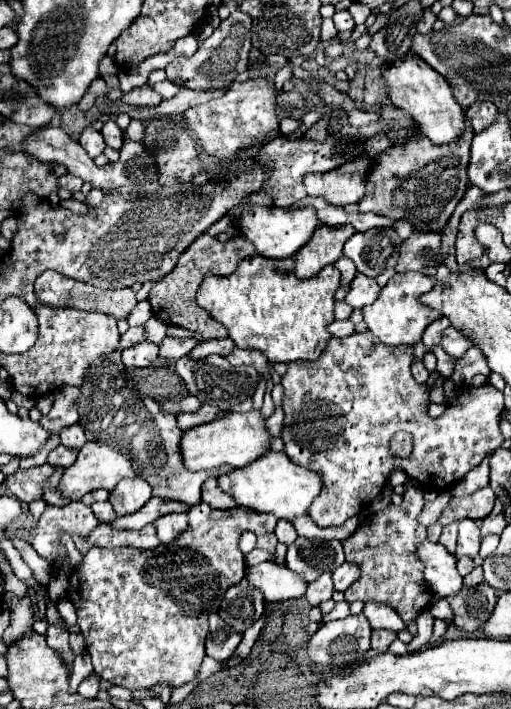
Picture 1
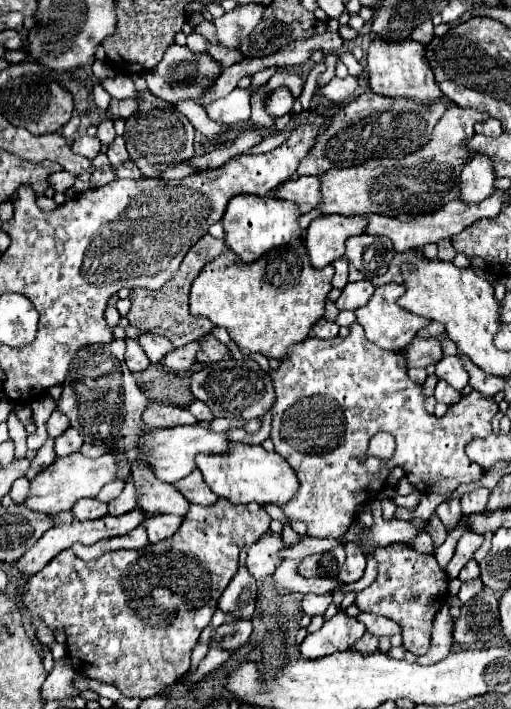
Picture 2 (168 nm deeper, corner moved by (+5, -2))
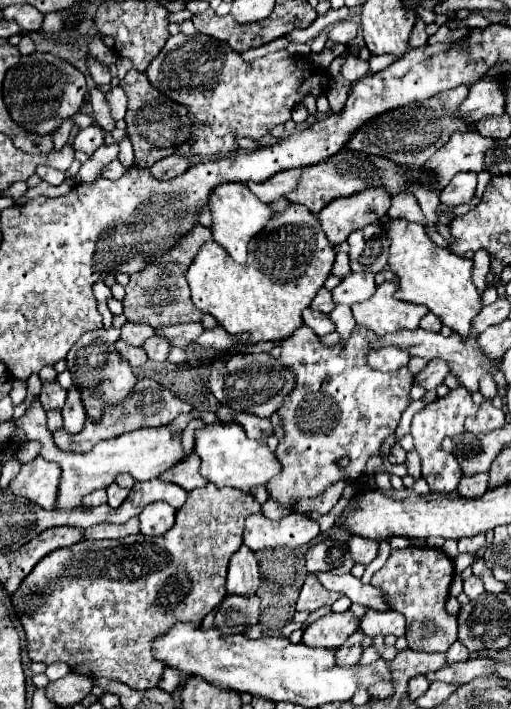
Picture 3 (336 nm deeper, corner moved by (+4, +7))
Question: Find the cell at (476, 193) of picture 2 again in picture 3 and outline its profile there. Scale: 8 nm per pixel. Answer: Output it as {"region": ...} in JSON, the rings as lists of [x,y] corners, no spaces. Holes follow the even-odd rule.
{"region":[[[467,171],[467,173],[457,173],[449,185],[441,191],[441,201],[449,207],[455,207],[459,203],[469,203],[471,197],[475,195],[477,187],[477,173]]]}

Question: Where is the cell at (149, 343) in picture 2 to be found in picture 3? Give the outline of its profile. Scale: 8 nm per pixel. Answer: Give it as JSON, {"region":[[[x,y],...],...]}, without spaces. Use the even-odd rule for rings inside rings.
{"region":[[[125,323],[121,327],[121,339],[129,345],[143,345],[145,339],[153,337],[155,329],[151,325],[137,325],[137,323]]]}

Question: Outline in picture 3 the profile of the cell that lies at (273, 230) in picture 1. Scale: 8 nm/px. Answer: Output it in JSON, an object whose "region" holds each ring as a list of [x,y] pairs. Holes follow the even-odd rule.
{"region":[[[227,183],[227,185],[219,185],[217,189],[213,189],[213,197],[209,197],[209,207],[213,215],[213,227],[211,227],[213,239],[221,247],[225,247],[237,263],[243,263],[247,257],[249,239],[253,239],[269,223],[273,209],[267,203],[259,201],[247,189],[247,185],[241,185],[241,183]]]}

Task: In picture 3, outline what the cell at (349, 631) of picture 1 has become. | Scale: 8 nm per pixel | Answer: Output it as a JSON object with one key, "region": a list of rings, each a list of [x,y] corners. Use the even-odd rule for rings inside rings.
{"region":[[[351,611],[329,613],[303,631],[303,643],[307,647],[337,649],[353,631],[359,629],[359,621],[361,619],[355,617]]]}

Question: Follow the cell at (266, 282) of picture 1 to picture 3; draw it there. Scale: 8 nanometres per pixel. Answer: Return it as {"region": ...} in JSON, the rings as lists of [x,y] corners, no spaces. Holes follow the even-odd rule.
{"region":[[[301,205],[275,213],[269,225],[249,243],[247,263],[235,263],[215,241],[207,241],[187,271],[191,301],[213,315],[227,333],[249,335],[249,341],[283,341],[303,325],[301,313],[311,305],[331,275],[335,249],[329,245],[317,215]]]}

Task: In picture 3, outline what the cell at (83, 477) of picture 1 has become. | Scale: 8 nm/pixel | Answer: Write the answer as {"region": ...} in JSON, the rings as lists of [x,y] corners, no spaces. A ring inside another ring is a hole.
{"region":[[[43,457],[21,465],[21,471],[11,481],[11,491],[21,495],[43,509],[57,509],[57,489],[61,481],[61,467],[57,463],[45,461]]]}

